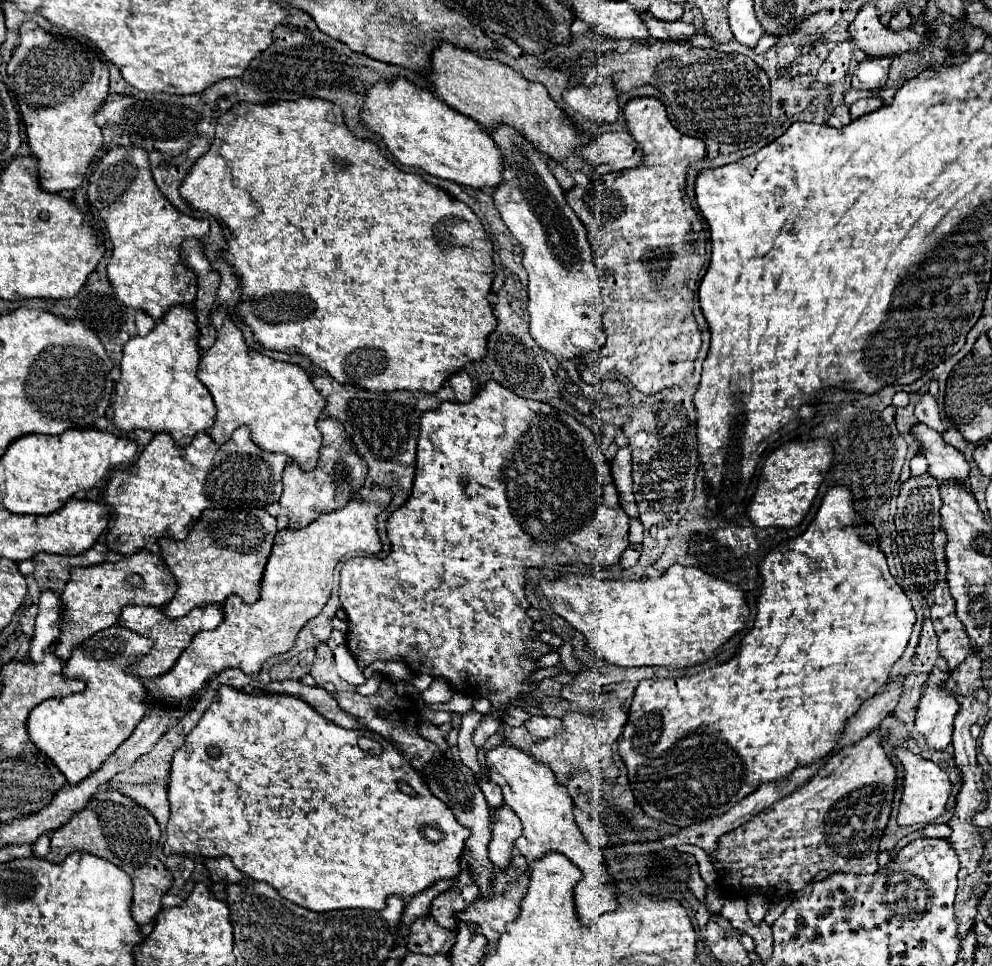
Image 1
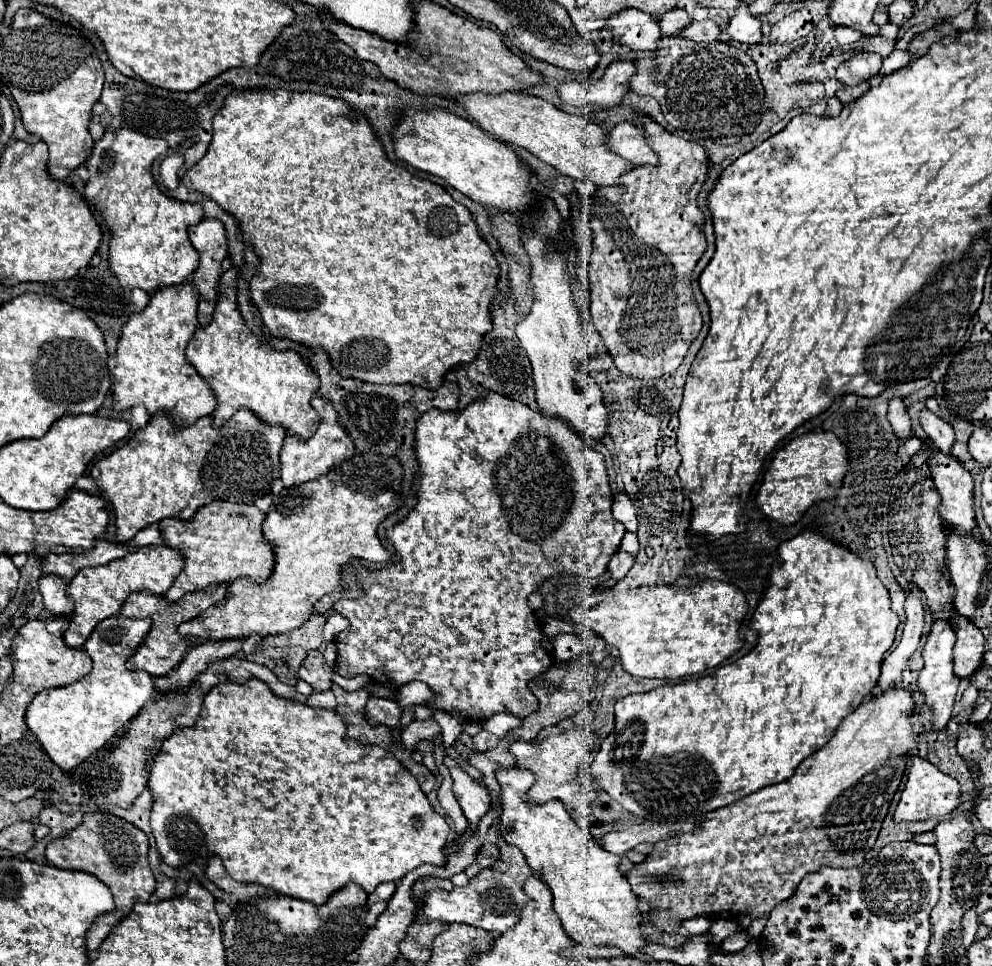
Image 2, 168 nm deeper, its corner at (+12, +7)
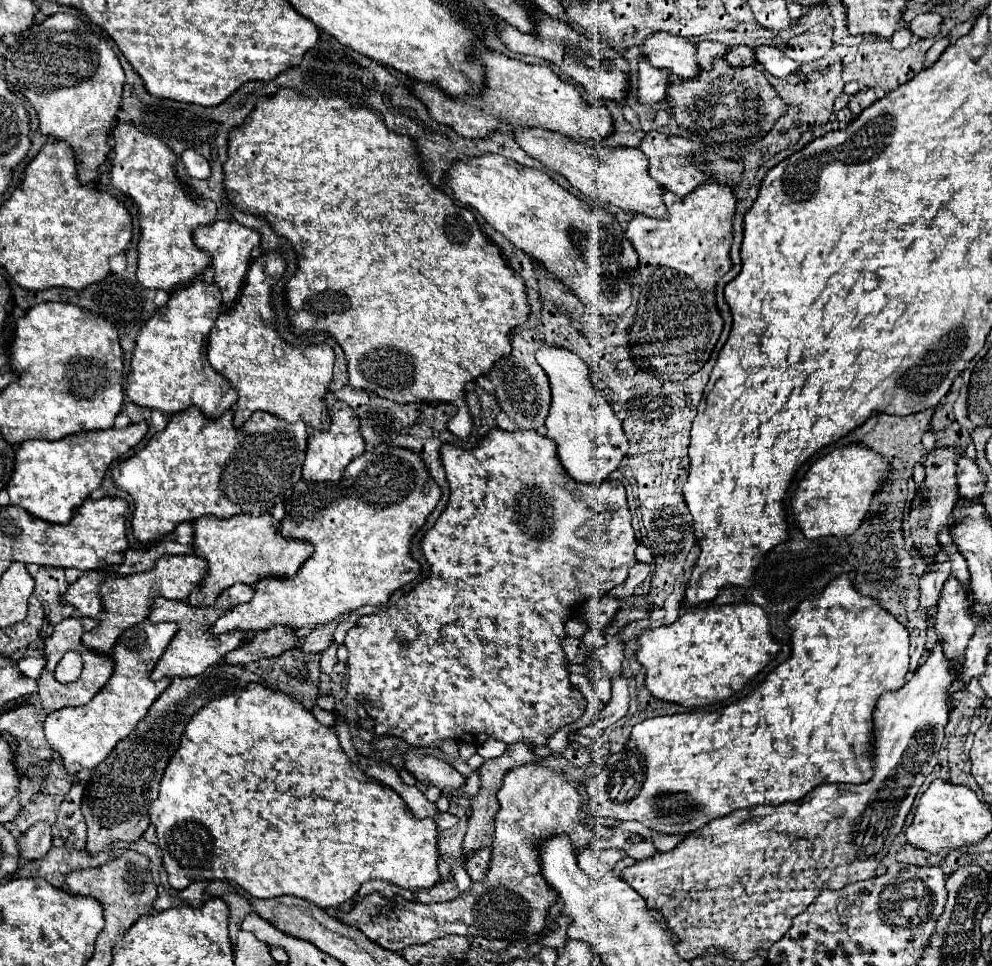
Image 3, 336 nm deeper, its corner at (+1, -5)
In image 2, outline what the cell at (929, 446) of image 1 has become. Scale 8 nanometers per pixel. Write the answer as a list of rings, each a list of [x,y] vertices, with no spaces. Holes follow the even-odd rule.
[[[929,439],[923,441],[921,451],[927,453],[927,461],[929,461],[929,469],[931,469],[931,477],[935,481],[935,487],[941,495],[941,507],[939,507],[939,515],[945,521],[945,525],[949,527],[957,527],[959,531],[971,531],[975,527],[975,513],[973,513],[973,479],[971,473],[965,469],[965,465],[955,459],[953,455],[945,455],[941,453],[935,445],[929,443]]]

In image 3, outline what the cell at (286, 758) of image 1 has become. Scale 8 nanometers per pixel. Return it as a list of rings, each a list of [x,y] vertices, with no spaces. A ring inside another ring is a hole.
[[[260,683],[248,685],[244,691],[220,697],[212,701],[208,707],[200,709],[196,717],[186,725],[186,731],[180,741],[180,749],[174,753],[170,759],[162,783],[160,783],[160,795],[152,803],[150,809],[150,823],[156,829],[158,837],[158,847],[162,851],[162,865],[168,873],[168,883],[172,889],[182,891],[186,889],[192,881],[234,881],[238,887],[242,887],[248,895],[256,899],[270,899],[270,897],[280,897],[280,895],[294,895],[302,897],[306,901],[312,901],[314,905],[320,905],[322,909],[328,907],[340,907],[346,901],[352,901],[360,889],[362,883],[370,879],[384,879],[390,883],[396,883],[404,889],[418,891],[418,889],[430,889],[440,881],[438,875],[438,831],[436,831],[436,821],[432,819],[416,819],[412,817],[412,811],[404,805],[400,795],[386,785],[380,785],[378,781],[372,781],[370,777],[364,775],[342,751],[338,737],[334,729],[328,729],[316,721],[316,717],[302,707],[296,699],[290,695],[282,693],[280,689],[270,689]]]

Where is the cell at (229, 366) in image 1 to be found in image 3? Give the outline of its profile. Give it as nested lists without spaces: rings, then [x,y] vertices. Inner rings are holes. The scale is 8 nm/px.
[[[270,251],[262,253],[256,257],[250,265],[246,285],[242,287],[240,295],[236,301],[222,313],[218,315],[210,337],[208,337],[208,361],[210,365],[220,371],[228,381],[232,383],[234,389],[238,389],[238,401],[236,401],[236,411],[234,411],[234,425],[242,427],[254,411],[268,411],[276,417],[282,417],[284,421],[304,421],[312,429],[328,429],[330,425],[330,415],[324,403],[328,385],[332,381],[332,365],[334,365],[334,349],[328,343],[320,345],[308,345],[308,347],[298,347],[286,343],[278,331],[276,331],[276,313],[272,305],[272,287],[282,279],[286,271],[286,257],[282,251]],[[302,349],[308,349],[308,355],[302,353]]]

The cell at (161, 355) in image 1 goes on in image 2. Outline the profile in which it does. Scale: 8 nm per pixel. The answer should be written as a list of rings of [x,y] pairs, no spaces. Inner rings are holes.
[[[191,283],[179,285],[179,287],[169,287],[169,289],[159,289],[157,293],[153,293],[153,297],[149,299],[149,305],[141,313],[131,315],[131,319],[125,323],[125,329],[121,331],[121,337],[117,343],[117,353],[115,353],[117,365],[111,371],[113,409],[127,411],[127,409],[135,407],[137,403],[143,403],[145,409],[149,411],[149,415],[163,411],[169,415],[169,419],[177,427],[189,427],[197,419],[211,415],[217,405],[213,391],[185,359],[185,347],[187,347],[189,339],[193,337],[195,329],[197,329],[197,291],[193,289]]]

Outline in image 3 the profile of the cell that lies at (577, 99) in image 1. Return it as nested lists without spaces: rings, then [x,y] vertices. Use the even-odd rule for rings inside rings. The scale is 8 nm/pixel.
[[[640,59],[640,77],[638,77],[638,99],[640,103],[658,103],[666,97],[668,77],[672,71],[656,69],[646,59]]]

